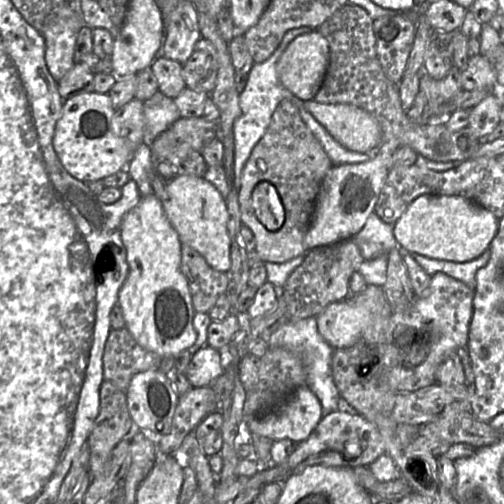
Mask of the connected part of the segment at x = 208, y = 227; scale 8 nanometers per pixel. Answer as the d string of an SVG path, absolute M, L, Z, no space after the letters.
M177 175L165 184L167 199L162 207L181 243L196 250L215 270L228 272L231 268L230 215L225 199L207 180L190 175Z

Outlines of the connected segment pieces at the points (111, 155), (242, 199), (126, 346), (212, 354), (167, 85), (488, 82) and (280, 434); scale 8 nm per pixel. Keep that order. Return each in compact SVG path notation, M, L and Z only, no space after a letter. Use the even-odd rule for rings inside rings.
M96 92L76 94L64 100L52 143L64 169L83 182L103 180L126 170L135 153L119 134L115 109L108 94Z
M282 100L245 163L238 189L241 222L253 232L256 242L254 251L263 262L283 263L306 254L308 250L304 245L304 237L321 183L332 165L322 146L302 121L297 108L289 100ZM262 181L275 187L284 208L283 223L275 231L265 228L252 208L252 192Z
M126 328L112 329L102 358L104 378L126 391L134 375L158 370L161 359L141 347Z
M207 345L194 352L185 372L193 388L211 385L224 371L218 349Z
M156 57L150 68L157 79L158 91L164 95L175 98L186 88L182 77L183 65L180 62L167 57Z
M481 55L469 57L467 66L460 70L462 90L484 90L494 87L497 79L493 65Z
M307 386L296 388L258 414L245 414L245 423L252 435L265 436L273 440L288 439L294 443L306 440L323 417L319 399Z

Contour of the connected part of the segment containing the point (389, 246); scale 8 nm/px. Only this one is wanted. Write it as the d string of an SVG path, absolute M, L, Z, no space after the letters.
M372 213L363 228L351 239L359 247L364 259L373 259L400 248L393 230L394 224L386 223Z

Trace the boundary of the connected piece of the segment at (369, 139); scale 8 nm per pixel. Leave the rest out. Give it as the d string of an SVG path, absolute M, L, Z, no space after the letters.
M305 100L304 107L346 149L371 153L380 144L381 127L374 115L352 104L321 104Z

